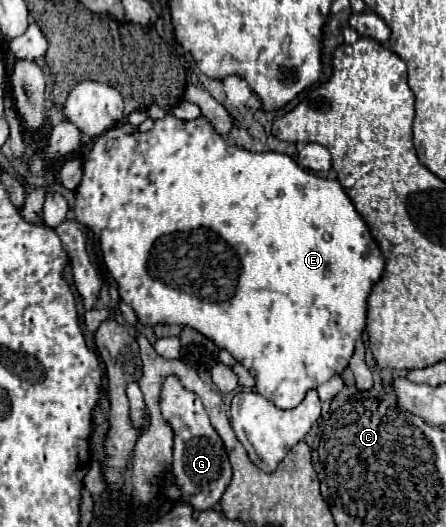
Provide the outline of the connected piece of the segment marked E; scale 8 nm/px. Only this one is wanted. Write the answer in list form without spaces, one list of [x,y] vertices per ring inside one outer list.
[[[165,117],[155,121],[153,129],[147,133],[129,135],[123,133],[121,127],[113,127],[99,135],[83,163],[83,179],[75,197],[77,221],[87,225],[99,237],[103,261],[119,285],[119,295],[127,305],[131,305],[143,325],[177,323],[197,329],[217,347],[227,349],[237,363],[249,369],[249,373],[255,377],[255,391],[275,403],[279,409],[297,407],[309,389],[317,389],[333,375],[341,375],[345,371],[353,355],[355,341],[365,329],[367,297],[373,285],[381,279],[385,263],[381,263],[381,249],[373,241],[369,227],[357,213],[339,181],[317,177],[283,153],[251,153],[237,145],[227,145],[209,125],[209,121],[205,121],[205,117],[197,117],[193,121]]]

